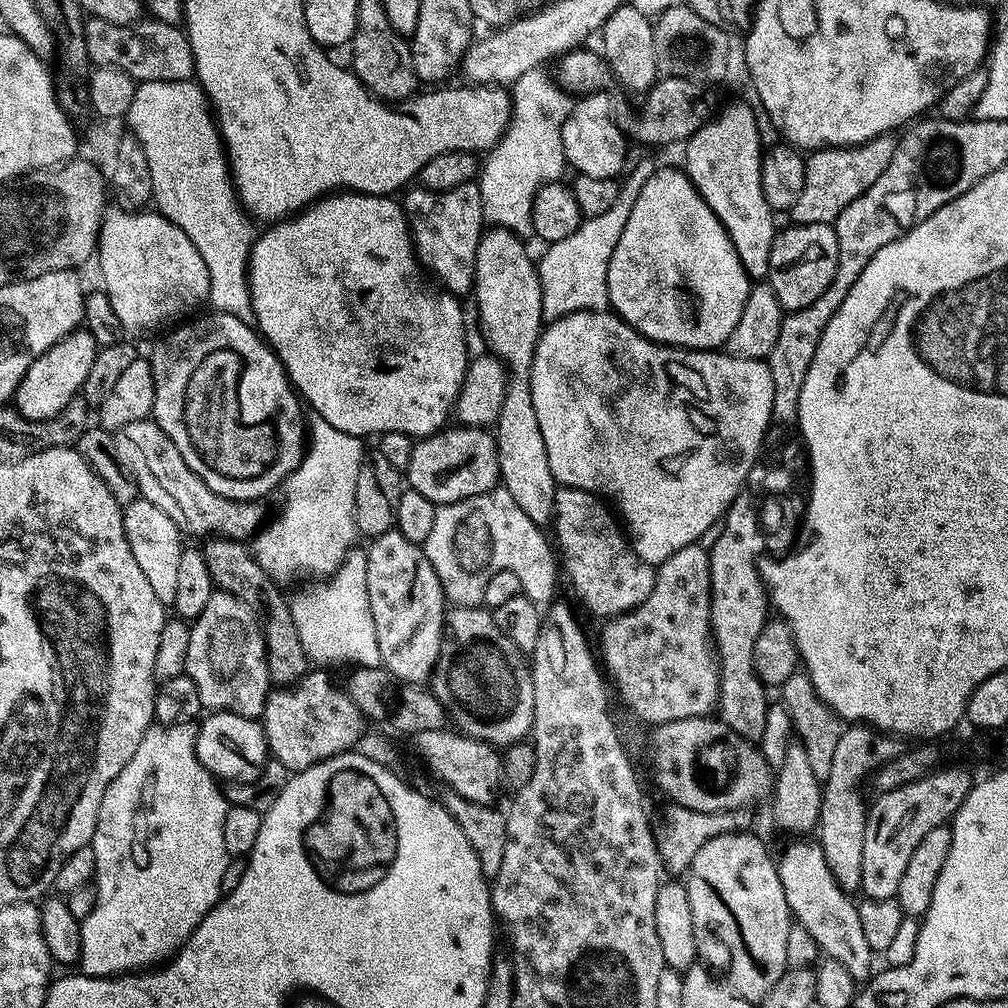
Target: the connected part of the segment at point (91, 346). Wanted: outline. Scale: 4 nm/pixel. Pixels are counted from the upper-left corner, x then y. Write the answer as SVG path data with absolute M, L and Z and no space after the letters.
M86 330L71 332L66 338L62 338L50 350L33 360L30 370L22 378L22 382L16 387L14 407L26 418L31 420L49 420L70 402L83 389L86 382L86 374L90 374L90 366L94 366L94 358L98 346L94 338Z

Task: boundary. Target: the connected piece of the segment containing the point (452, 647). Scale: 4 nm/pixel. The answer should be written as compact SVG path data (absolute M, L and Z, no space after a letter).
M452 606L444 613L444 637L436 668L432 671L430 691L445 708L451 727L462 736L485 740L493 746L521 743L531 733L534 722L534 682L530 660L510 637L497 626L491 611L483 606Z

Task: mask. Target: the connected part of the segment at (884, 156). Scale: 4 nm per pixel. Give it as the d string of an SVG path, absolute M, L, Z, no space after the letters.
M892 134L875 136L865 144L849 144L846 148L821 148L813 151L804 162L804 181L802 194L798 194L798 202L790 209L792 224L830 224L835 225L838 214L854 202L874 182L878 182L882 170L890 166L890 158L894 158L897 137Z

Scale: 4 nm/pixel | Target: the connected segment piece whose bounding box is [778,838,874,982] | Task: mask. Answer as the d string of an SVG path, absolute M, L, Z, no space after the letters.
M796 838L792 845L778 856L780 881L786 894L788 909L791 910L795 923L806 926L807 932L814 937L821 953L834 962L842 962L850 973L850 978L864 982L873 975L872 960L866 937L862 934L862 922L858 922L858 910L853 897L844 893L838 886L819 843L812 838Z

